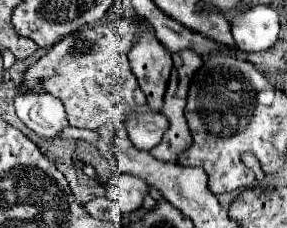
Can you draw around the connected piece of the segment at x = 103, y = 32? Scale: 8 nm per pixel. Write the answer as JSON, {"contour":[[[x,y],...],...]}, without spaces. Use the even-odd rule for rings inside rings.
{"contour":[[[120,18],[68,34],[58,44],[54,44],[48,54],[28,66],[22,86],[36,88],[42,84],[46,92],[60,98],[66,108],[66,118],[74,128],[96,130],[106,122],[104,118],[140,110],[146,104],[146,96],[128,66],[128,52],[134,42],[134,32],[136,26]]]}

